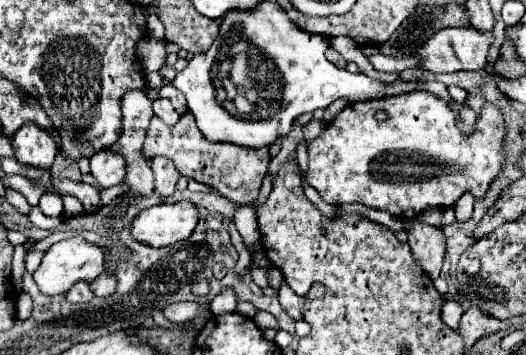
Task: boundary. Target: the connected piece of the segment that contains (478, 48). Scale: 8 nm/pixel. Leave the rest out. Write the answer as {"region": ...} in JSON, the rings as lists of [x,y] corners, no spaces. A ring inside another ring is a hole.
{"region":[[[451,27],[435,33],[419,53],[425,57],[425,67],[435,73],[479,71],[485,67],[487,51],[493,35],[479,33],[473,27]]]}

